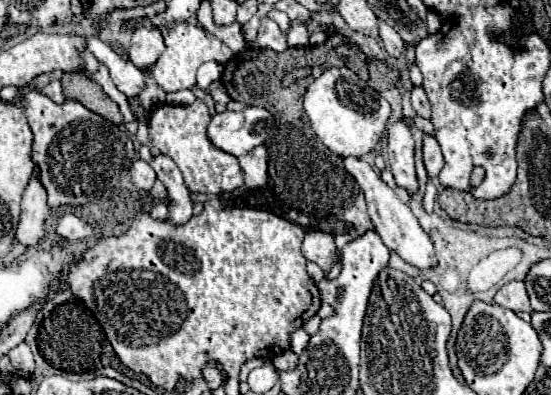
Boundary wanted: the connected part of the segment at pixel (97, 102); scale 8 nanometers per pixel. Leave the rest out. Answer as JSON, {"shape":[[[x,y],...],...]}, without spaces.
{"shape":[[[63,73],[61,83],[63,83],[65,99],[79,101],[83,107],[105,117],[107,121],[111,121],[115,125],[123,123],[123,117],[119,113],[117,105],[103,93],[99,83],[95,83],[93,79],[85,77],[83,73]]]}

